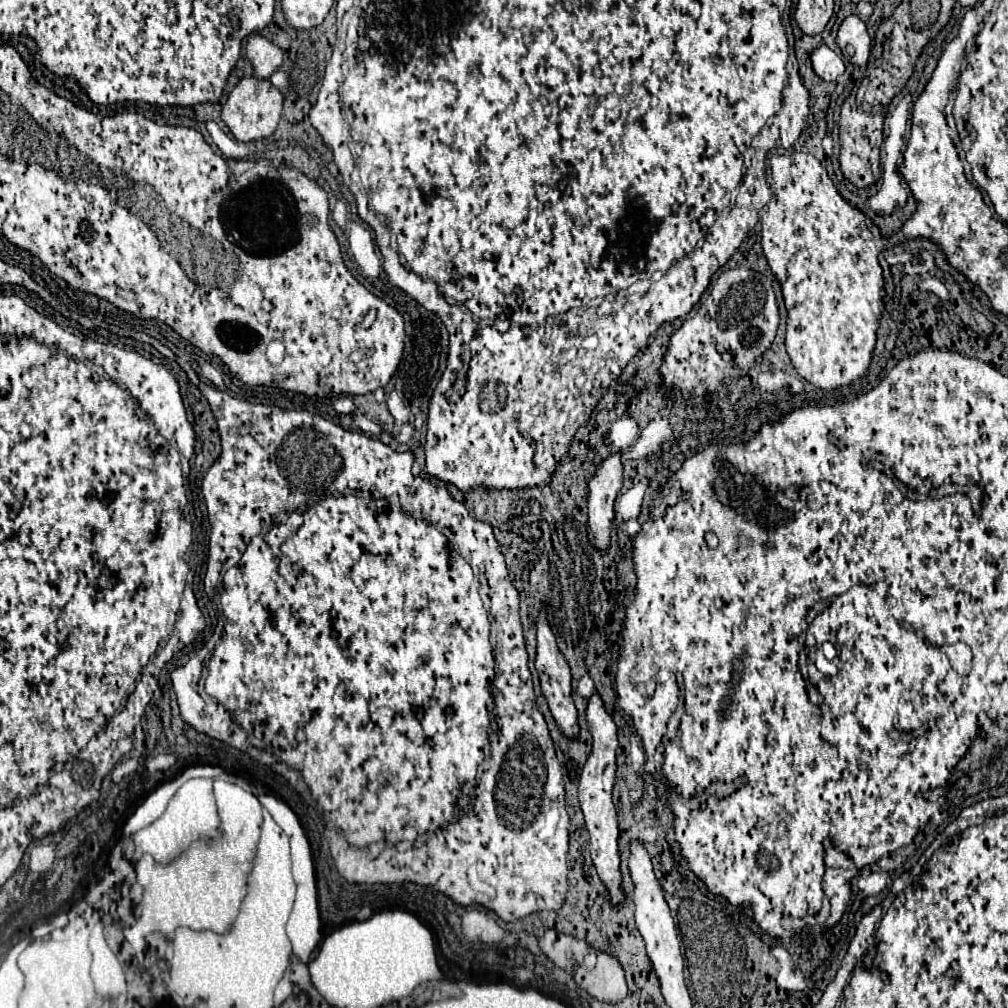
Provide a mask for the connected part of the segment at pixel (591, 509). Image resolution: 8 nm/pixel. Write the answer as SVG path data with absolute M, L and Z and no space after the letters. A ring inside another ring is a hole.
M620 453L610 455L606 461L598 465L596 475L590 479L590 493L588 493L588 527L594 537L594 547L598 551L606 551L610 547L612 539L612 521L614 521L614 501L622 489L622 463L620 463Z

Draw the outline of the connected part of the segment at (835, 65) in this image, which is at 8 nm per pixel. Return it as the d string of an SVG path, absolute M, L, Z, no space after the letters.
M820 45L818 49L814 49L810 59L812 59L814 73L824 81L836 81L844 73L842 59L826 45Z

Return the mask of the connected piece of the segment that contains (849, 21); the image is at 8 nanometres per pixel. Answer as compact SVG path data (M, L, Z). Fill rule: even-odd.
M848 15L840 29L836 43L842 55L854 65L866 65L870 57L870 35L866 31L866 23L858 15Z

